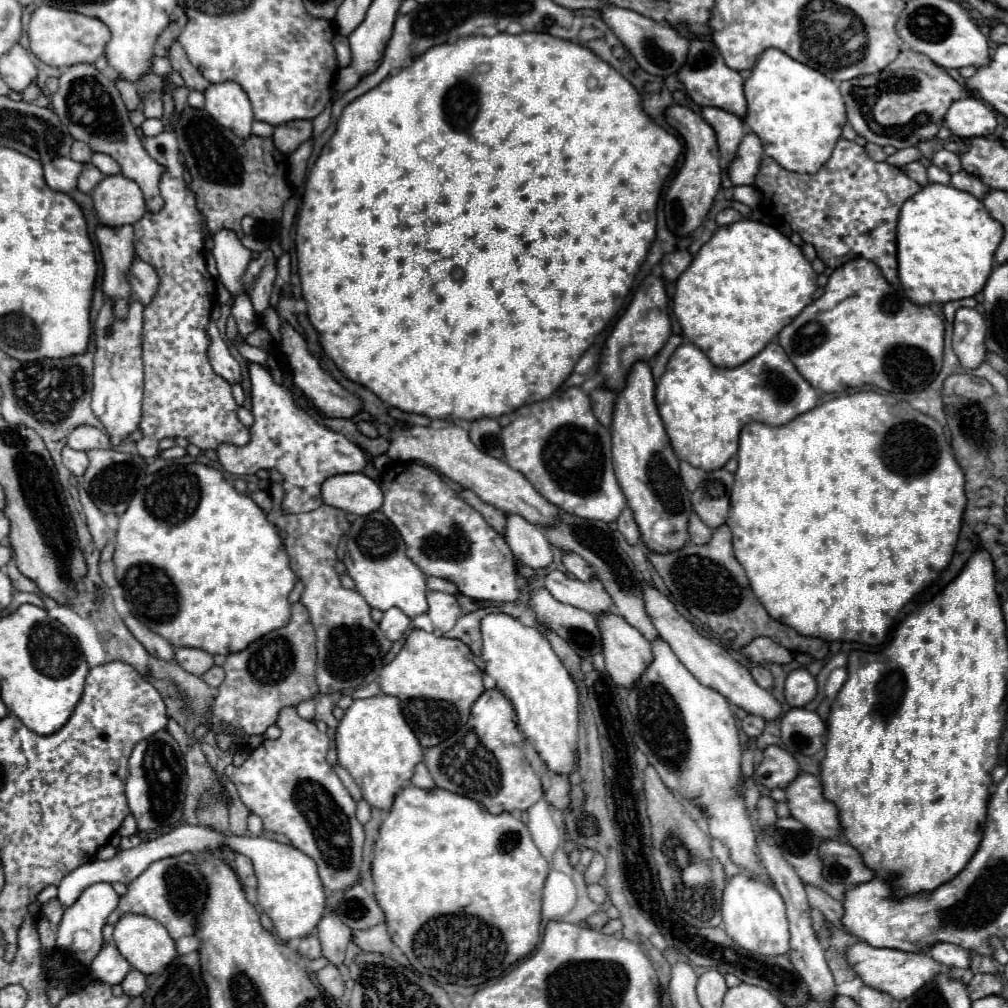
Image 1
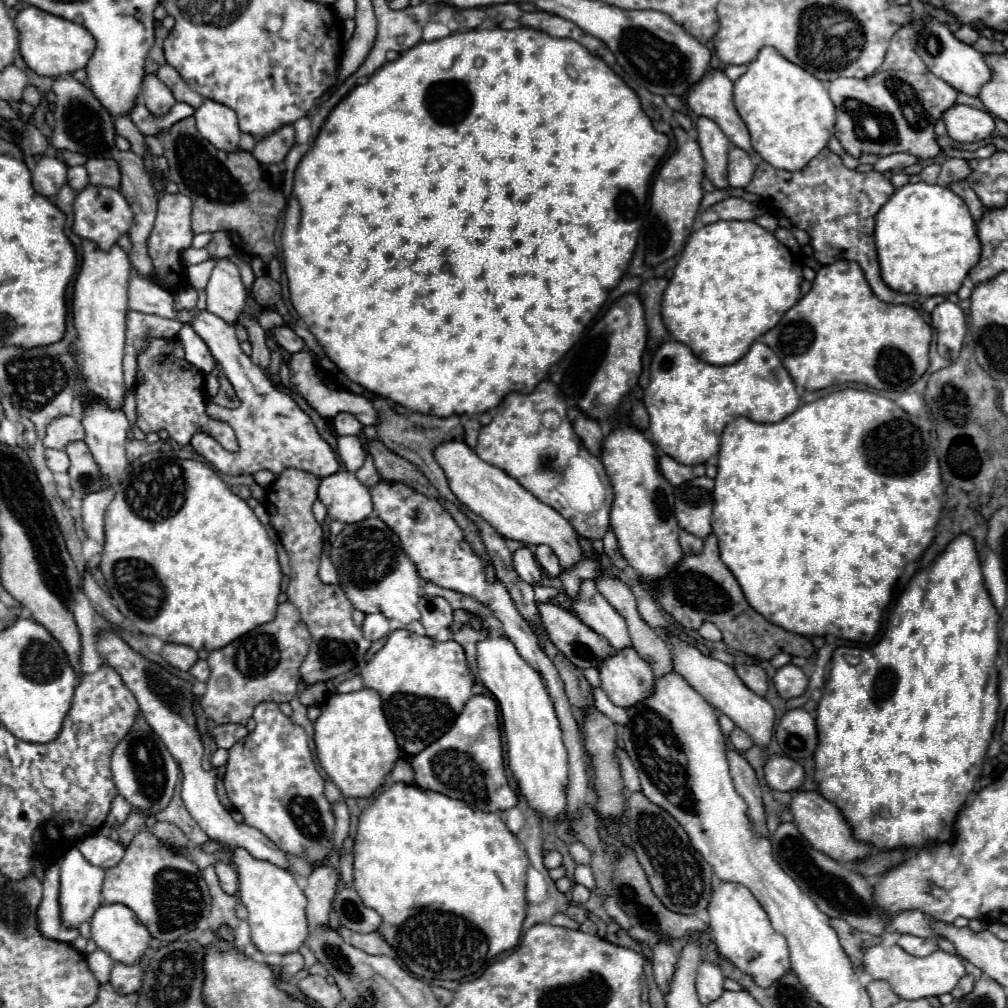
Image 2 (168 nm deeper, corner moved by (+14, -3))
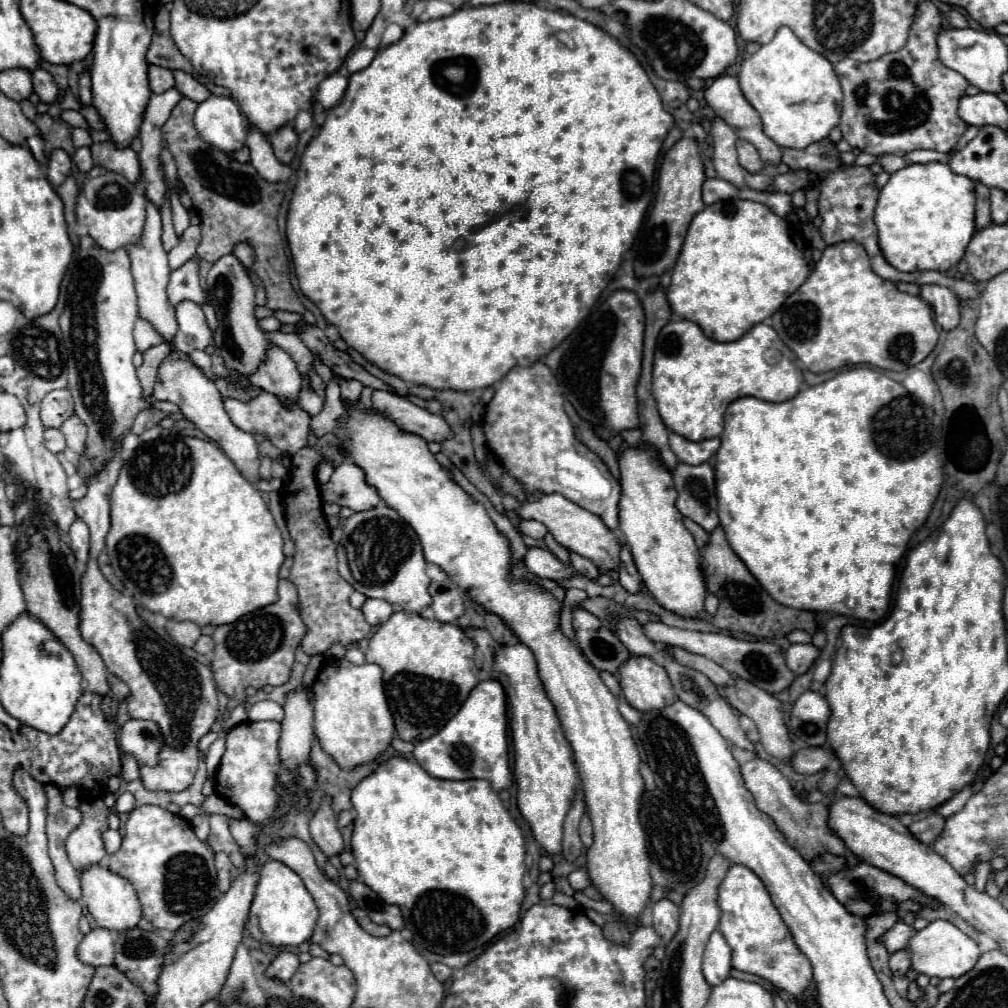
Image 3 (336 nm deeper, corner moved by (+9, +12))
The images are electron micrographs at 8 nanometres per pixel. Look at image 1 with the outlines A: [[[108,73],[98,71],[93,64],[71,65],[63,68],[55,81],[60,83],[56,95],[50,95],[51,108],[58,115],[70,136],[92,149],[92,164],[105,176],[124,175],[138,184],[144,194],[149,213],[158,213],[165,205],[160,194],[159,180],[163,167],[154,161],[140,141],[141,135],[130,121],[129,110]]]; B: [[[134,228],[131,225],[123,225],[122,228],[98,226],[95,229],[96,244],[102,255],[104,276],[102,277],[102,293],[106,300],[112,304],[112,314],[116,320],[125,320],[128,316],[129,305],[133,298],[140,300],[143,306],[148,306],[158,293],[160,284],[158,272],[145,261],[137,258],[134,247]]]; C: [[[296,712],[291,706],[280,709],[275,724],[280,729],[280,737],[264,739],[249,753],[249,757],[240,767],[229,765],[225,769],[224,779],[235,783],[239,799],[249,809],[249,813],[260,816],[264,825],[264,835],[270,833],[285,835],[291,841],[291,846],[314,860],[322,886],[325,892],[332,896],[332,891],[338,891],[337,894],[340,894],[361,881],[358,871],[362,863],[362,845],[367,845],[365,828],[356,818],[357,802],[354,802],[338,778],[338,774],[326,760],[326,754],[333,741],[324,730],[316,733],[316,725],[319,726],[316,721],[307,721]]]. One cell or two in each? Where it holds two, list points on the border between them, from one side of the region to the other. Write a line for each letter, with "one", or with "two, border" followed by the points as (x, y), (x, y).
A: two, border (93, 153), (104, 152), (109, 154), (119, 164), (121, 173)
B: two, border (136, 257), (132, 261), (128, 273), (128, 282), (134, 297)
C: one

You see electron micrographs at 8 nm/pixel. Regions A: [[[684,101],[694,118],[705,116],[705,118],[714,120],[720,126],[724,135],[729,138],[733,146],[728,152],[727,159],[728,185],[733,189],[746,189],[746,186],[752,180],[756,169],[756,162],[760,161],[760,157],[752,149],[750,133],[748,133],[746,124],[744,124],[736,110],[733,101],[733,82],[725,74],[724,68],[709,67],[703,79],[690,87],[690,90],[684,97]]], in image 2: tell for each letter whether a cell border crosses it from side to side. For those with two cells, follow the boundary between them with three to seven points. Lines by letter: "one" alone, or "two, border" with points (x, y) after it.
A: two, border (733, 146), (741, 147), (755, 162)

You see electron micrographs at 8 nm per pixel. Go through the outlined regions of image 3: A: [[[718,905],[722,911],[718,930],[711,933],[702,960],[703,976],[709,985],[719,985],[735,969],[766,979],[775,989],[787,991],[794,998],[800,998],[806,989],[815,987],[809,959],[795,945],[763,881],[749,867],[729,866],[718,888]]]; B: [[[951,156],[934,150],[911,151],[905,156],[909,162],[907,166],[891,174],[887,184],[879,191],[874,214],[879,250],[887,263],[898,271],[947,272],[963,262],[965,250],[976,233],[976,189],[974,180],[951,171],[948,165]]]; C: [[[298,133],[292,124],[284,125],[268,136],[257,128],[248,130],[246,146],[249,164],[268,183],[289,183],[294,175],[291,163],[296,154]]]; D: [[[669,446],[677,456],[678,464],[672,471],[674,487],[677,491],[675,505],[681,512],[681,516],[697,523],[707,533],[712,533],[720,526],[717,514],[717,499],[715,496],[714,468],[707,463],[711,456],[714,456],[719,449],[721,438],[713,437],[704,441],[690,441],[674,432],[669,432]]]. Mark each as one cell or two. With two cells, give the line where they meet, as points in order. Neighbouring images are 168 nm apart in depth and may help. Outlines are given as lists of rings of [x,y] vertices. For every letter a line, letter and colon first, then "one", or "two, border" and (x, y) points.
A: two, border (717, 930), (730, 947), (732, 968)
B: two, border (909, 163), (938, 161), (947, 164)
C: two, border (268, 136), (267, 139), (276, 158), (281, 163), (290, 165)
D: two, border (678, 462), (693, 465), (706, 462)

